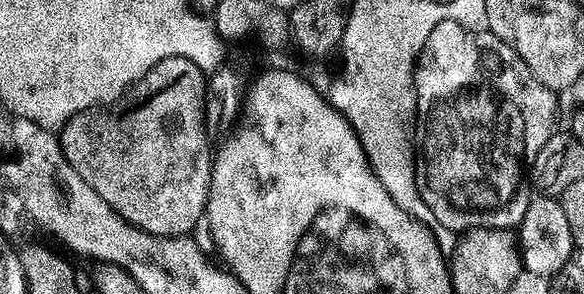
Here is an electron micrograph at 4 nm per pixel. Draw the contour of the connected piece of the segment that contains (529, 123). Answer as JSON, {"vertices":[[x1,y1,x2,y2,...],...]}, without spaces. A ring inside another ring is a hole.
{"vertices":[[442,21,429,31,429,39,425,43,422,52,419,53,419,60,415,67,415,115,417,118,417,128,414,140,417,142,417,156,415,158,415,182,419,198,433,211,433,216,437,218,437,223,441,227,449,227,456,235,462,235,469,229,515,229,525,219,525,211,529,200,528,194,522,193,523,181,528,180,529,166,534,161,537,151,545,147,545,143,556,132,555,125,555,97,556,94,549,87,542,85,525,67,521,55,513,51,501,39,497,39,491,34,472,33,461,23,456,21]]}

